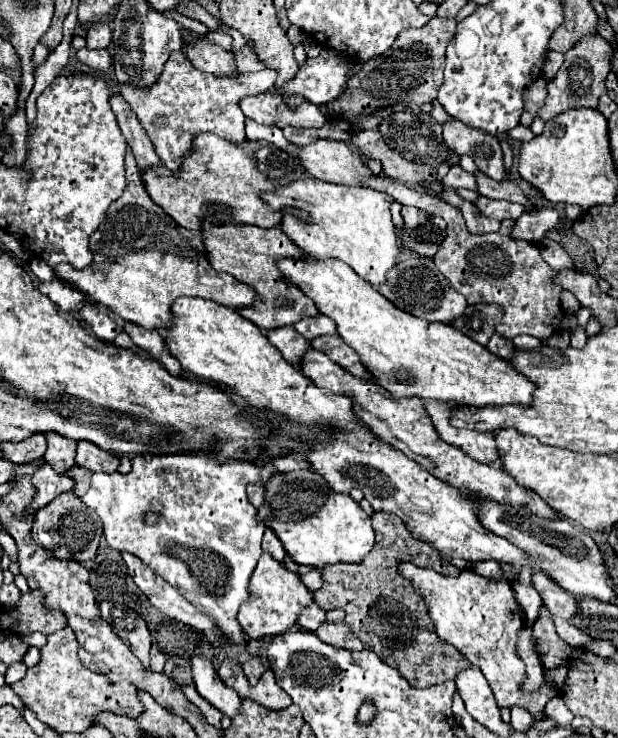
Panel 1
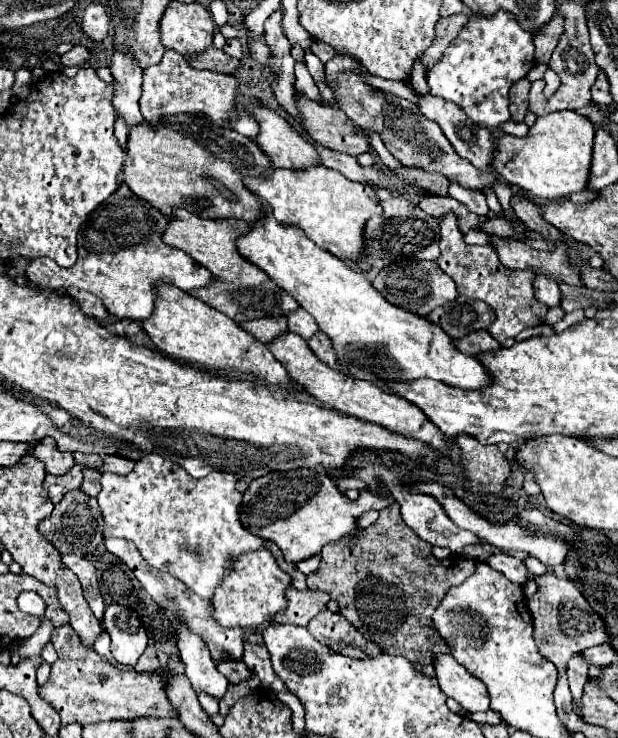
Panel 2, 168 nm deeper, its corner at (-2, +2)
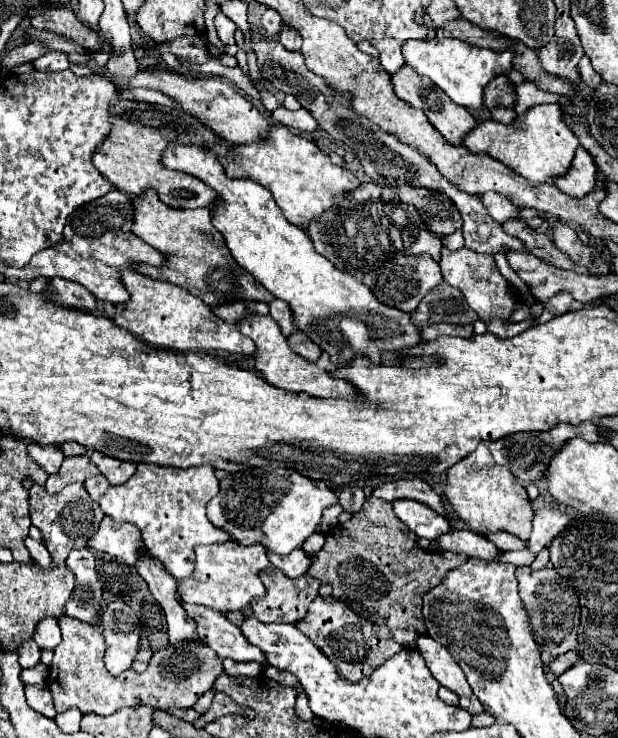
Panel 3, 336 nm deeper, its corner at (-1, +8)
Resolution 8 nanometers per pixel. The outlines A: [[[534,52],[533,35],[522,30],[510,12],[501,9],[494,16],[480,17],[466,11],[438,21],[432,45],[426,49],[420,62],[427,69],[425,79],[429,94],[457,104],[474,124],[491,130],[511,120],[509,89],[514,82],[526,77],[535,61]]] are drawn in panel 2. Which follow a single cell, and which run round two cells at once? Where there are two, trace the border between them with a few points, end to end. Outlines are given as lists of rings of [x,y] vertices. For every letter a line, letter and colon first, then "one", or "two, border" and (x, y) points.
A: two, border (470, 14), (466, 25), (458, 35), (443, 50), (441, 55), (426, 68)

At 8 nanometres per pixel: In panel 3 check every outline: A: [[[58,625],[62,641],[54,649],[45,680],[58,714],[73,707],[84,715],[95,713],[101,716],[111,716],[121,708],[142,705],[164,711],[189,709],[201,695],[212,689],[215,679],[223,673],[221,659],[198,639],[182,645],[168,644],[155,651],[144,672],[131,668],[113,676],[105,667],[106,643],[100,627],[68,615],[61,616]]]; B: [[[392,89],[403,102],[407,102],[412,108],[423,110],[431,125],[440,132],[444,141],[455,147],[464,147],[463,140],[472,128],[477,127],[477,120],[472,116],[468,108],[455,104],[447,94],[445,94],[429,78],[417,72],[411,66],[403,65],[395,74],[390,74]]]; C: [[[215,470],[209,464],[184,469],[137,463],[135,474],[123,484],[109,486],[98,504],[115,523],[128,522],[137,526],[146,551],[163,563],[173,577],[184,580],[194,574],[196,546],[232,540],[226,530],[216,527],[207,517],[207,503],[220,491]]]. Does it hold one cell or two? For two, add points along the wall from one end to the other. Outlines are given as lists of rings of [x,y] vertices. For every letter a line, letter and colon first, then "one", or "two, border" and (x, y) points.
A: one
B: one
C: one

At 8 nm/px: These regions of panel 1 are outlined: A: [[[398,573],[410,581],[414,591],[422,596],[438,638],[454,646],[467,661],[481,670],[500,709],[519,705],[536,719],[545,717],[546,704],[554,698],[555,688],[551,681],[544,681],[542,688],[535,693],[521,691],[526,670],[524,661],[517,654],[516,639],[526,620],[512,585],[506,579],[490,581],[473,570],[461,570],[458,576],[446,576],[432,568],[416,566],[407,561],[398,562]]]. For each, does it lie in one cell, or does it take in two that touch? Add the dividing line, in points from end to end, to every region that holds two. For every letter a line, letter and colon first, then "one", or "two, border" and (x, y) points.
A: one

